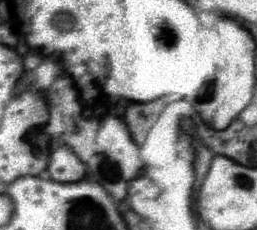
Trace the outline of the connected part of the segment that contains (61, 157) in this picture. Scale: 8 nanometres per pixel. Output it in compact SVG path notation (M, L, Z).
M58 146L50 152L48 176L56 182L76 182L86 176L86 168L70 148Z

